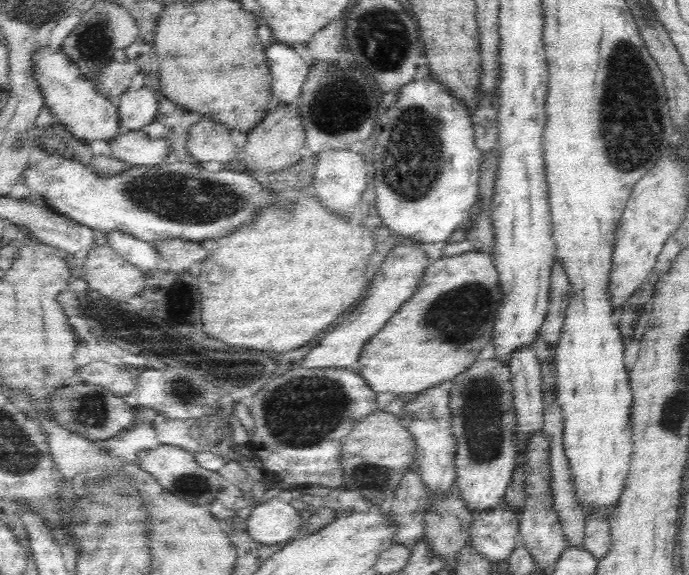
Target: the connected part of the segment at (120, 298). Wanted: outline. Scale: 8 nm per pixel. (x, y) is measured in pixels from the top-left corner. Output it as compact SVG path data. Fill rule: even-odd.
M108 244L95 245L83 258L83 279L89 290L122 303L142 294L148 276L116 254Z

